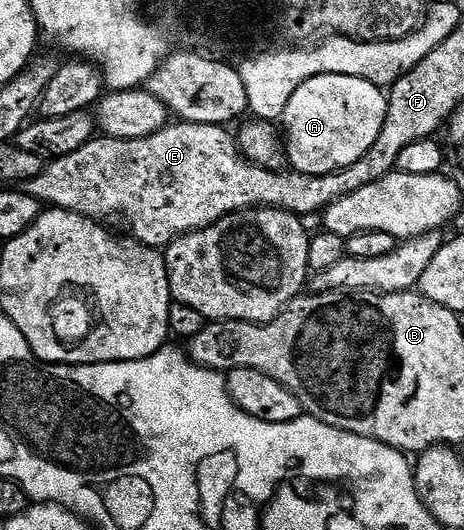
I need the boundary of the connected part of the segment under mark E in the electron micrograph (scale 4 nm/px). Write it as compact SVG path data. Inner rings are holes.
M173 122L159 131L153 132L150 136L144 136L138 140L115 140L112 138L94 138L88 140L75 154L67 154L58 160L48 161L45 169L35 178L31 178L25 185L23 191L31 194L31 198L39 198L42 205L62 208L68 212L77 212L81 216L96 217L98 221L109 222L112 216L125 216L125 224L129 227L128 235L139 243L145 244L148 248L164 249L166 246L178 240L180 236L188 236L191 232L200 232L202 228L210 228L215 222L219 222L232 212L248 212L250 208L281 208L284 212L292 212L302 218L308 218L312 212L320 213L329 207L325 200L325 179L322 176L312 176L286 170L276 172L264 168L261 164L255 164L248 157L242 155L240 147L235 139L234 133L228 127L220 124L187 124L184 122Z

